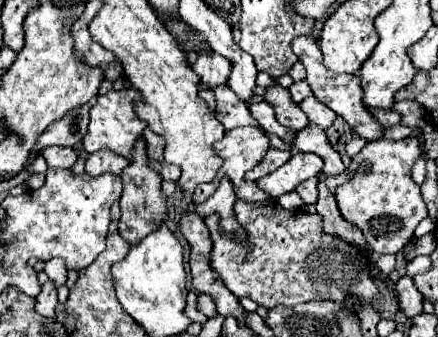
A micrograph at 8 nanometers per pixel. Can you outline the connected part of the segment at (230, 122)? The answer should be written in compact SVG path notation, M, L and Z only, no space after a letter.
M214 86L216 94L216 118L222 122L224 130L232 130L238 126L258 126L246 106L240 106L240 98L230 90L230 86Z

